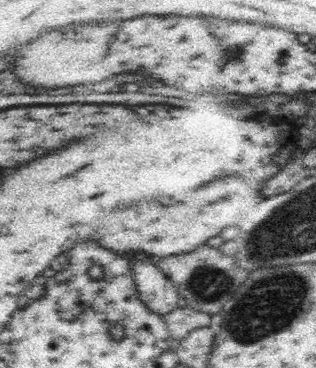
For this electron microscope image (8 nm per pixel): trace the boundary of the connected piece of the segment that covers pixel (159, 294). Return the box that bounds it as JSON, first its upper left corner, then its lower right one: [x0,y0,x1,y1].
[120,251,180,315]

